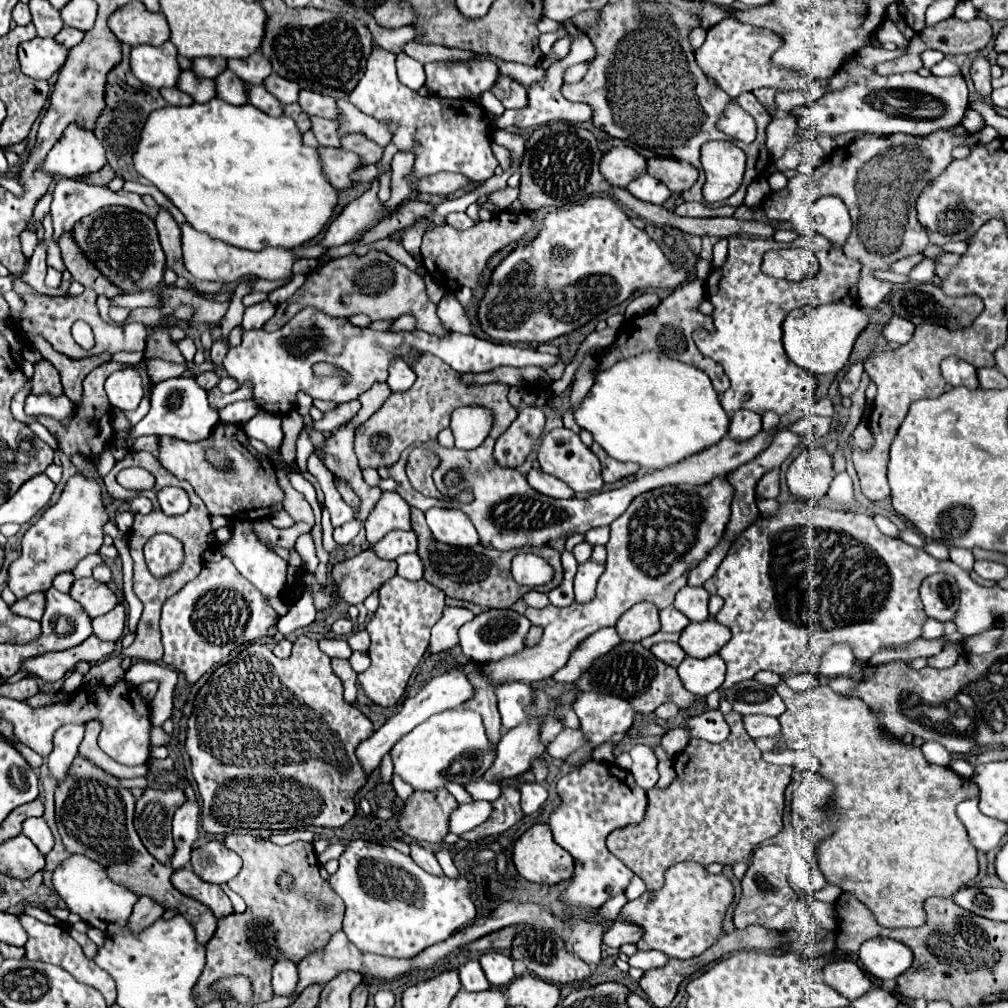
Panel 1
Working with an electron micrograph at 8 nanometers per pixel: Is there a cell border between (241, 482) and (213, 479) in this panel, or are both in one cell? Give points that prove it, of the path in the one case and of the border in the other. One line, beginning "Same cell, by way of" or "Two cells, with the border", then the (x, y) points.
Same cell, by way of (229, 489)

